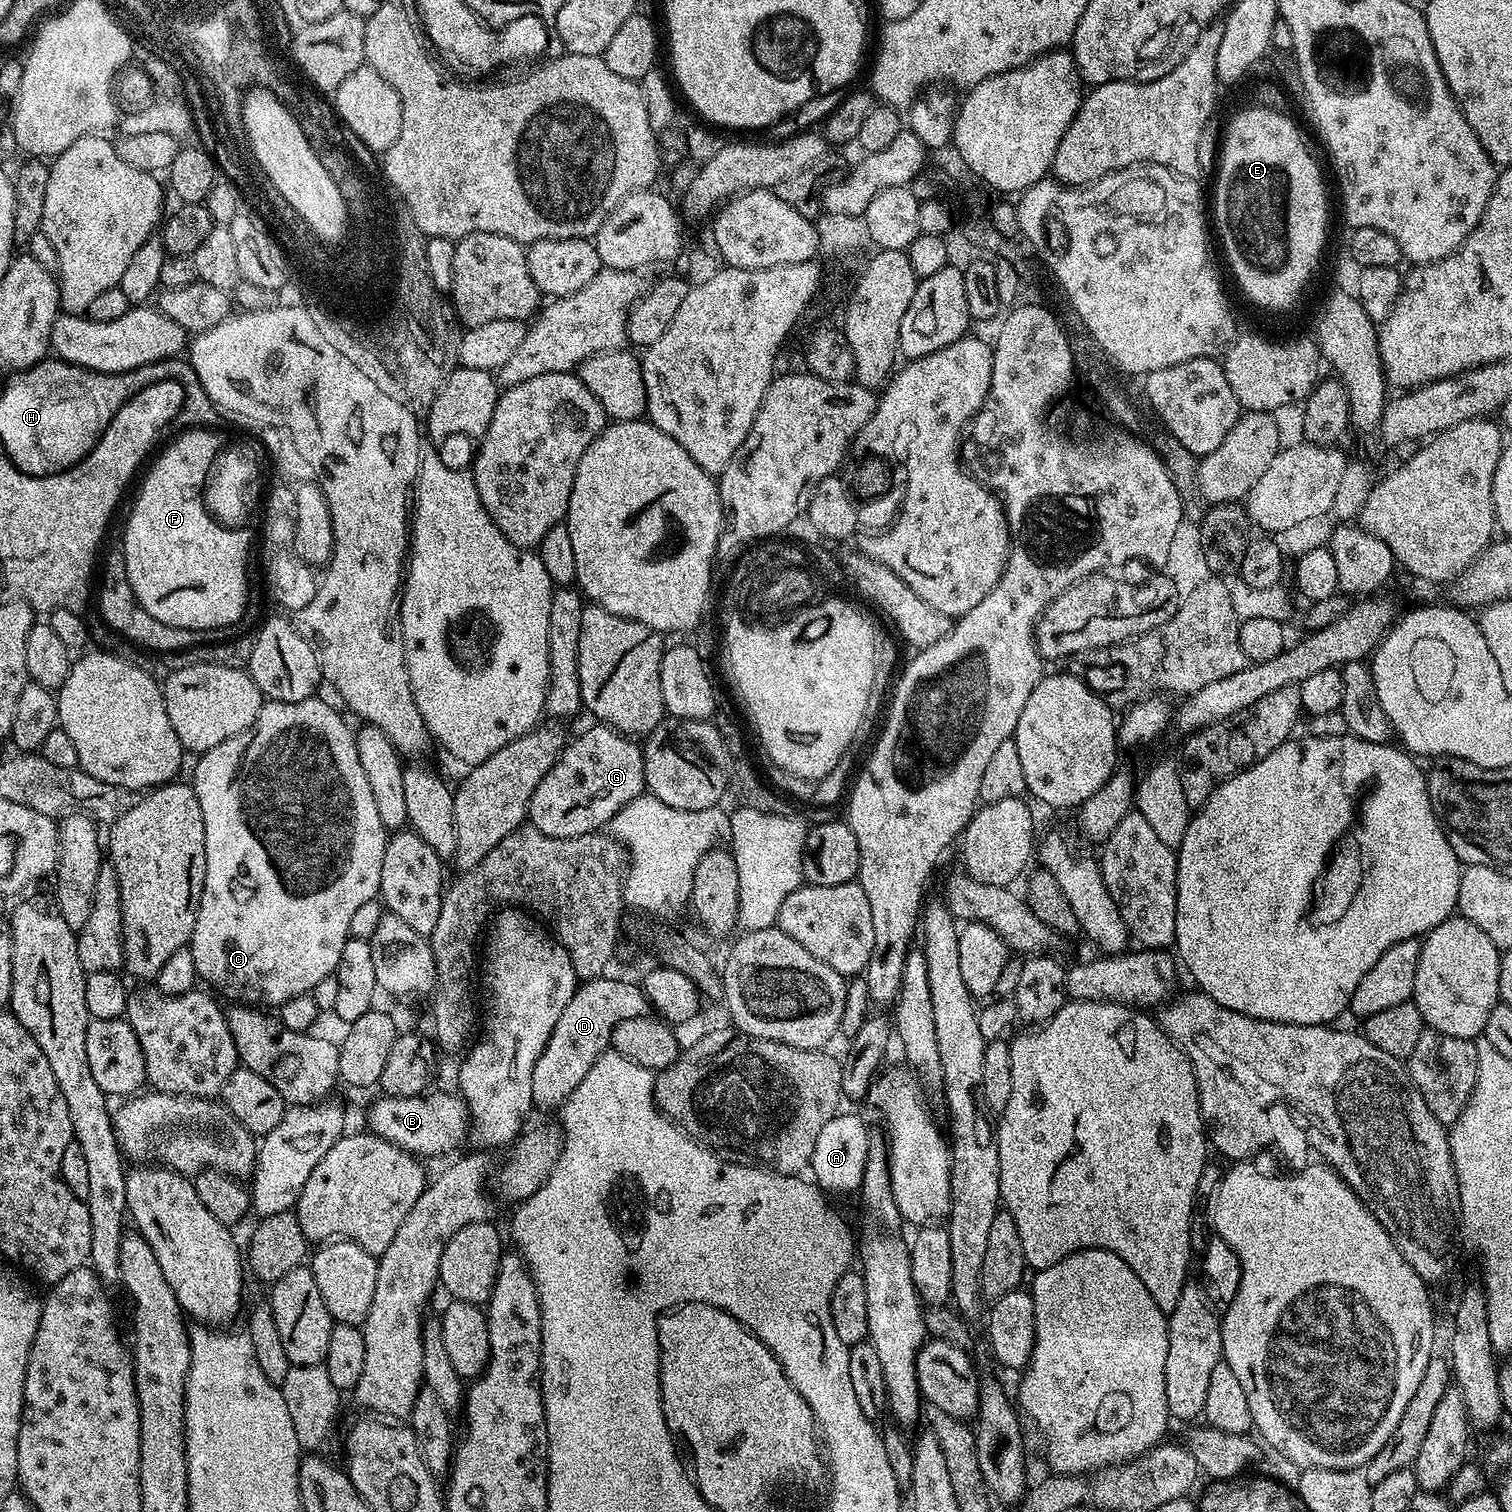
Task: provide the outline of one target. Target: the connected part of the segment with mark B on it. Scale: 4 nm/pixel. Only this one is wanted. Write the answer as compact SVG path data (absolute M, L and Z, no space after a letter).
M455 1091L436 1092L423 1096L398 1098L381 1095L368 1112L367 1131L417 1158L424 1156L451 1157L455 1148L460 1148L470 1136L470 1117L464 1100Z

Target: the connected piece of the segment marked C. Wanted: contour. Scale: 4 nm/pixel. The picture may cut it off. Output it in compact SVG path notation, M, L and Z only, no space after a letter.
M309 698L302 702L268 700L261 703L256 721L245 732L238 733L234 738L226 738L226 742L203 753L197 759L200 761L190 777L198 806L202 806L206 842L206 878L198 906L198 918L194 922L190 951L197 977L203 983L205 980L209 989L217 988L212 990L219 993L225 1001L232 1000L228 1002L239 1002L244 1006L279 1006L292 998L309 995L312 988L322 982L322 978L333 975L340 965L342 950L350 939L348 931L354 913L364 903L375 900L380 895L382 854L386 850L389 833L382 826L382 818L378 818L370 782L366 782L362 762L358 762L356 732L348 729L347 722L326 701L320 699Z

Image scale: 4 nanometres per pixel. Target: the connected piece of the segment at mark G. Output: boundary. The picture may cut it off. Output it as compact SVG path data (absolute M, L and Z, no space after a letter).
M593 723L593 728L585 730L565 743L562 754L554 762L554 766L538 782L534 794L528 803L527 819L531 827L542 834L550 834L554 838L574 838L585 836L591 832L599 833L603 826L611 825L612 819L634 798L638 798L646 788L644 782L644 749L633 737L624 736L609 728L607 724Z

